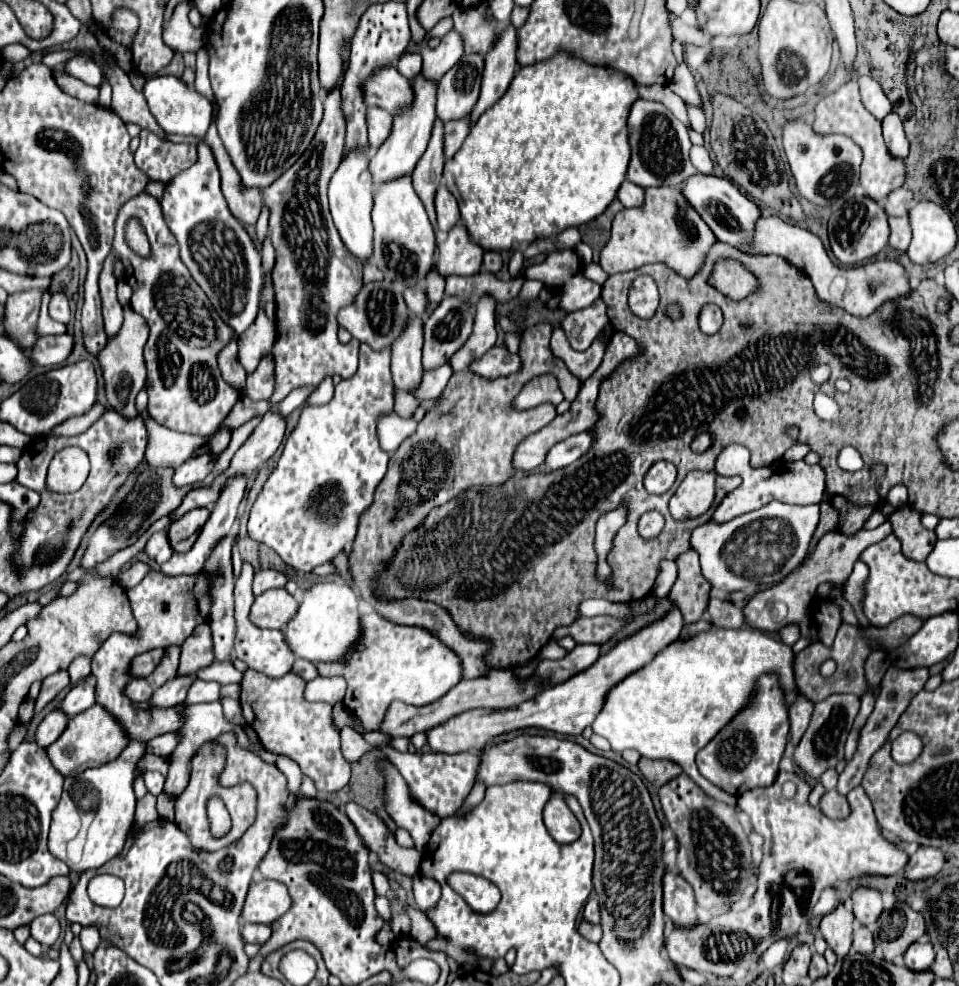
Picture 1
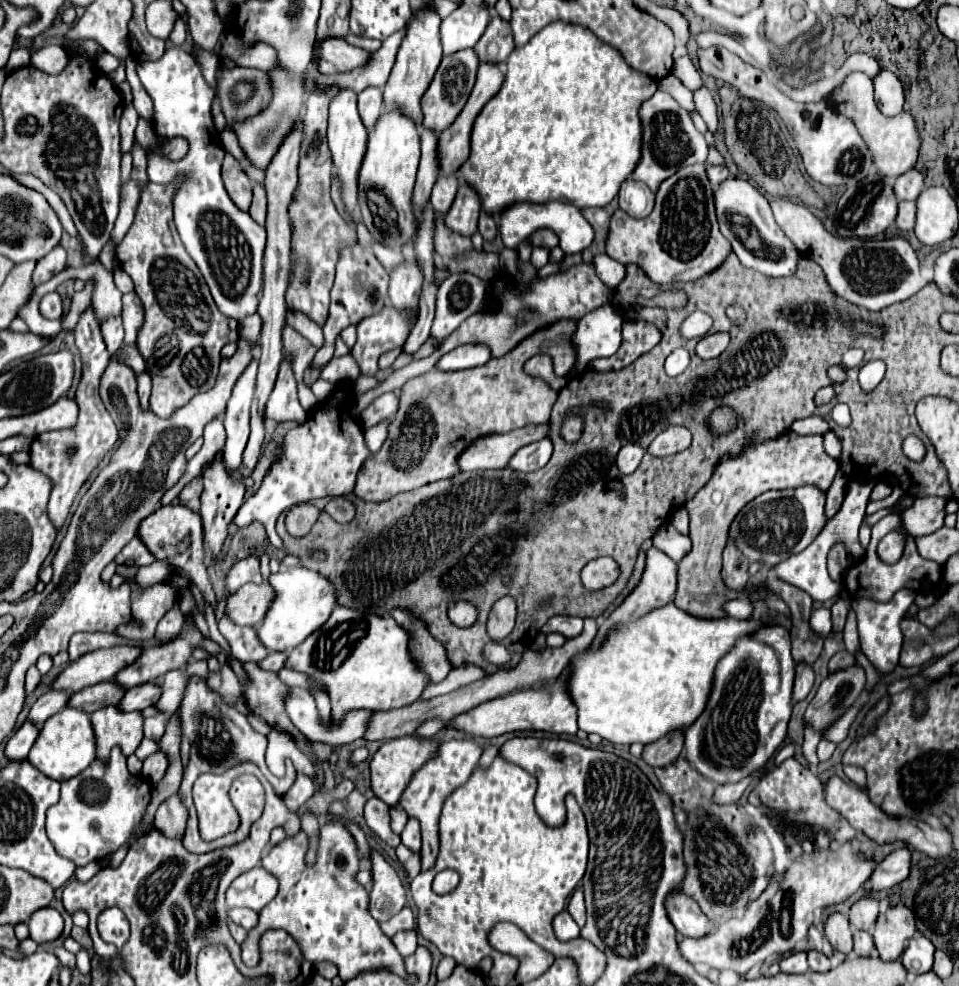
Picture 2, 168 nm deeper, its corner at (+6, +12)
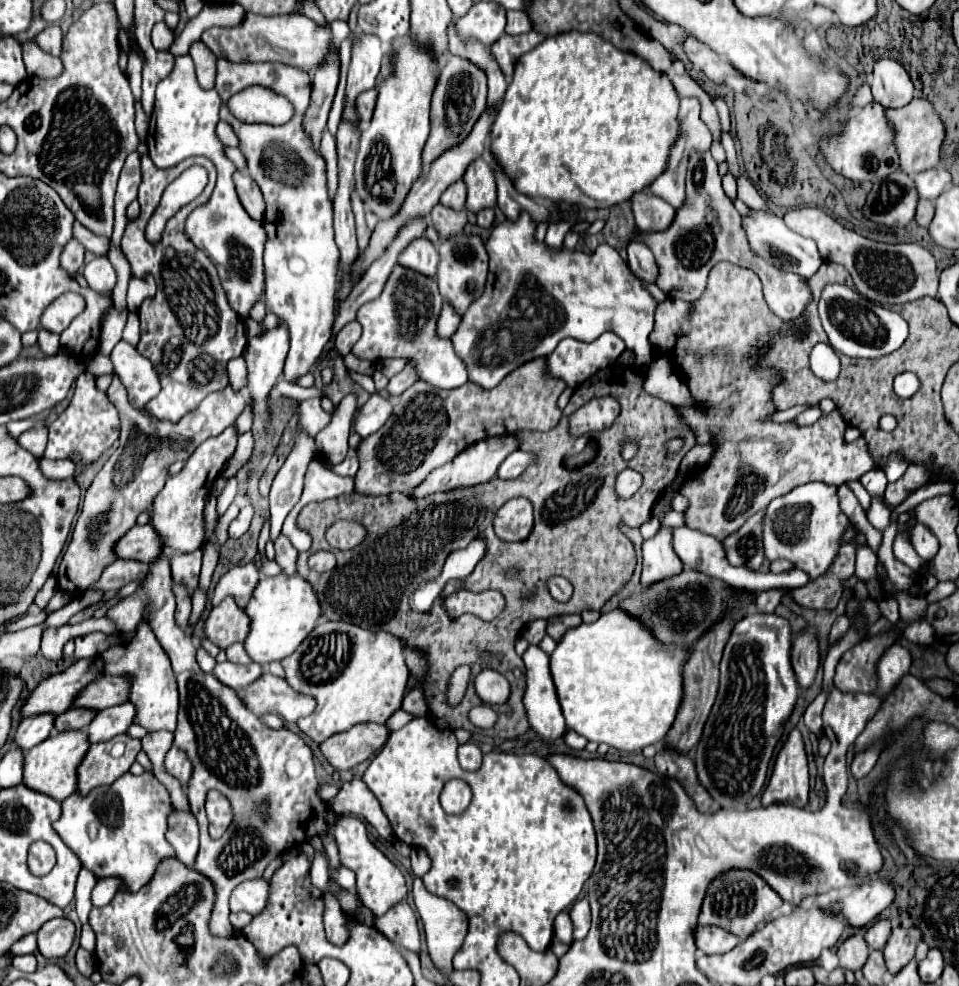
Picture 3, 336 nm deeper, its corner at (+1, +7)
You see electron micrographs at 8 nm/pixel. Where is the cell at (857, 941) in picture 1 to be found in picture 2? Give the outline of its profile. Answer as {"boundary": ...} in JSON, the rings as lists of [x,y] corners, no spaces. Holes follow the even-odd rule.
{"boundary":[[[855,930],[853,932],[853,938],[855,938],[855,948],[853,948],[853,952],[857,954],[857,956],[871,956],[873,954],[873,950],[875,950],[875,946],[873,946],[873,938],[867,934],[867,932],[859,932],[859,930]]]}

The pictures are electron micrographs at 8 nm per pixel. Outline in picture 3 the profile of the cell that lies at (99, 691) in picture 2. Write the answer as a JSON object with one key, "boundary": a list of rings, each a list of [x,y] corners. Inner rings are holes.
{"boundary":[[[72,707],[70,711],[64,711],[62,715],[56,715],[54,727],[56,731],[66,731],[66,729],[82,729],[88,727],[90,721],[96,717],[96,709],[86,709],[86,707]]]}

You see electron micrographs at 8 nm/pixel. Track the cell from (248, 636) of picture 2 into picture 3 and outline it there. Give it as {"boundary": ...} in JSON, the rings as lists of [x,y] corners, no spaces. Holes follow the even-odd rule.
{"boundary":[[[234,643],[234,645],[230,645],[228,649],[226,649],[226,657],[228,657],[228,661],[232,661],[232,663],[250,663],[252,659],[250,659],[250,655],[246,653],[246,649],[244,649],[244,643]]]}

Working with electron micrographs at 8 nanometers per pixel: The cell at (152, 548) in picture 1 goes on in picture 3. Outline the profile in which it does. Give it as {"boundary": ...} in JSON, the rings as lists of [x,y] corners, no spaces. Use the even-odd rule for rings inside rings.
{"boundary":[[[118,559],[110,567],[106,567],[106,573],[102,573],[102,579],[94,585],[94,589],[122,589],[126,583],[138,579],[142,573],[148,571],[146,563],[138,563],[132,559]]]}

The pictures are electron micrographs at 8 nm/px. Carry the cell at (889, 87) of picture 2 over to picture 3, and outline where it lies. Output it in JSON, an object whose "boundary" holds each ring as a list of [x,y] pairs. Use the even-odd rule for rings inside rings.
{"boundary":[[[878,59],[872,75],[872,95],[884,107],[904,107],[914,97],[914,85],[904,67],[894,59]]]}

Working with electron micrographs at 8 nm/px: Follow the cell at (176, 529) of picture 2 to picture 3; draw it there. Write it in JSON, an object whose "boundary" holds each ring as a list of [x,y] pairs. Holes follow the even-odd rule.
{"boundary":[[[146,523],[146,525],[136,525],[132,527],[120,541],[116,547],[116,555],[120,559],[136,559],[136,561],[144,561],[148,565],[152,565],[162,551],[166,549],[162,537],[158,535],[158,531]]]}

